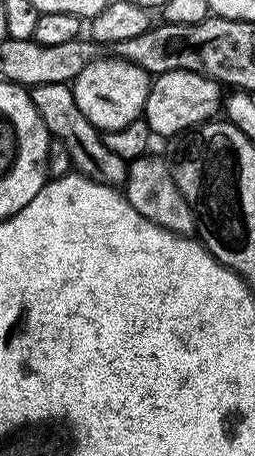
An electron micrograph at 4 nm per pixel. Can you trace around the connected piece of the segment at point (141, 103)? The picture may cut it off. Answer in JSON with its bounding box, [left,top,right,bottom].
[72,57,152,133]

